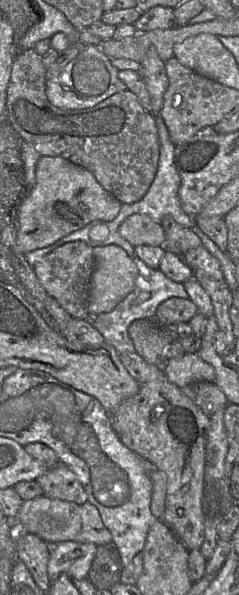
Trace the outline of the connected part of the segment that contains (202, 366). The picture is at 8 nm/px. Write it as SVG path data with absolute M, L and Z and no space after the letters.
M186 353L180 358L164 362L164 373L179 388L194 382L215 381L215 369L197 353Z

